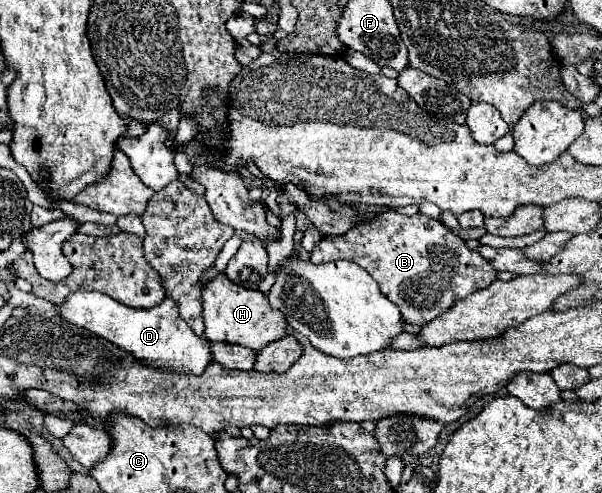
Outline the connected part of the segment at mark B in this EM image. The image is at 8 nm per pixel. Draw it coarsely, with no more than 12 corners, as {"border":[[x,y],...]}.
{"border":[[386,211],[324,237],[426,325],[496,269],[440,221]]}

